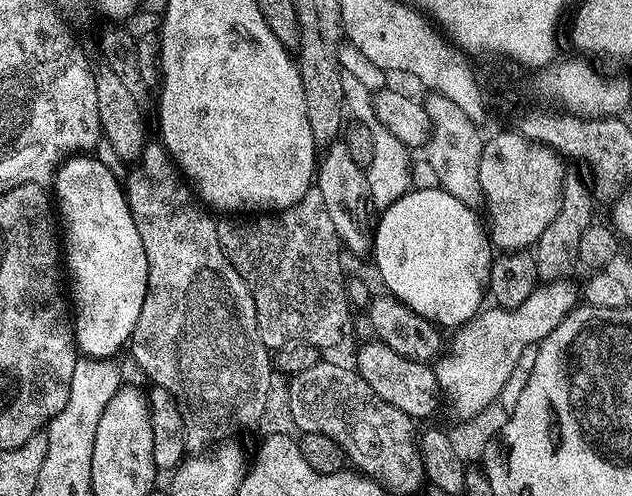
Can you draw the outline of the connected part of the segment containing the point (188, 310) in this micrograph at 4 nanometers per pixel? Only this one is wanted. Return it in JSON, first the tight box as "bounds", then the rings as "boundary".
{"bounds":[125,142,273,450],"boundary":[[[148,142],[143,147],[139,166],[139,170],[133,173],[128,180],[125,180],[125,191],[127,193],[127,205],[133,214],[133,222],[137,226],[137,234],[141,234],[141,242],[145,246],[145,258],[149,262],[149,278],[147,279],[145,302],[141,306],[137,326],[133,330],[129,341],[129,352],[131,348],[131,356],[135,359],[136,366],[152,380],[150,383],[154,387],[169,390],[169,394],[178,402],[183,415],[183,430],[187,433],[188,449],[203,450],[216,442],[226,441],[230,437],[227,436],[230,432],[235,432],[238,428],[247,428],[250,424],[255,424],[262,418],[263,411],[267,408],[267,395],[271,392],[273,356],[259,337],[257,310],[253,302],[253,294],[247,283],[241,278],[241,274],[231,265],[231,260],[224,254],[221,242],[217,238],[216,217],[202,203],[197,202],[188,181],[177,171],[170,154],[162,143]]]}

